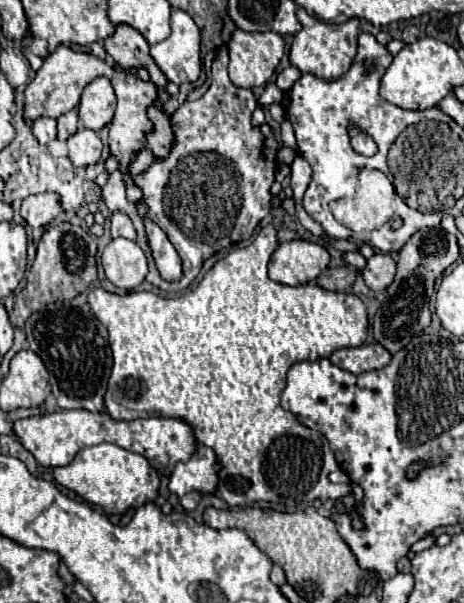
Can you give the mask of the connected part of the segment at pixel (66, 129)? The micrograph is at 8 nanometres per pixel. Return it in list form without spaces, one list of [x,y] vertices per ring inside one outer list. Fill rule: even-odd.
[[[73,108],[71,112],[63,114],[57,118],[57,138],[59,140],[67,140],[71,134],[75,134],[79,128],[79,120],[77,120],[77,108]]]

